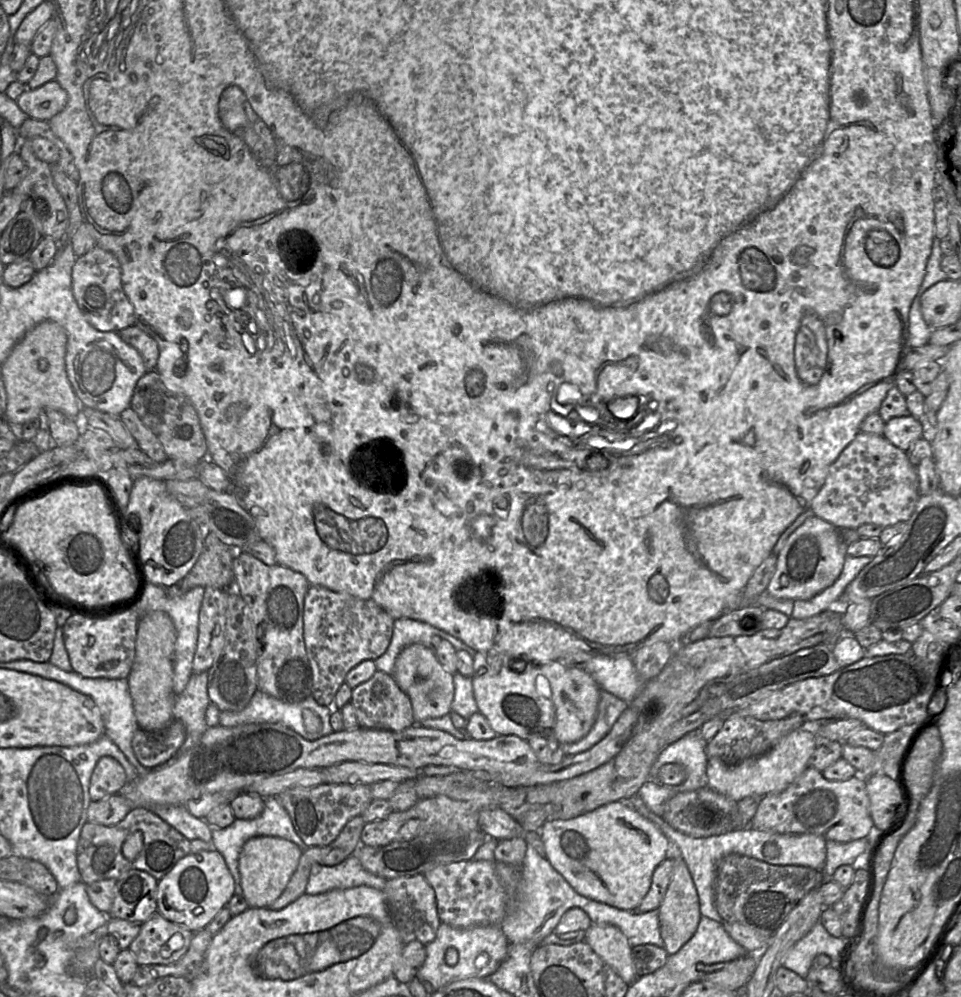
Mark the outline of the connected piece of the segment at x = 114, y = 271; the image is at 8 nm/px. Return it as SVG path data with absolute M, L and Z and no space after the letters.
M100 246L76 259L72 268L72 291L85 319L97 330L119 332L136 323L134 306L123 289L120 263Z

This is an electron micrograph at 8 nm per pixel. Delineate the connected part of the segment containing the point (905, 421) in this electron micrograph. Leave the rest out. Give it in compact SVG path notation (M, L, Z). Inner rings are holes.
M911 414L894 417L885 422L883 431L883 436L903 451L908 451L917 439L926 435L927 426L924 419Z

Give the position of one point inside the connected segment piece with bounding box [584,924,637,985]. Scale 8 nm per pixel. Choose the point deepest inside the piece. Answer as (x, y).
(608, 942)

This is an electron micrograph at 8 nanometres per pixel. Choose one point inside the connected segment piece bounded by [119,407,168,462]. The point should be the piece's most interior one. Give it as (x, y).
(147, 441)

